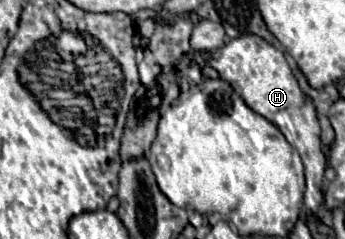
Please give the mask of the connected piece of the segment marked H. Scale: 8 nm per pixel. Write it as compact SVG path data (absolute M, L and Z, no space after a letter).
M254 34L238 36L236 40L230 40L224 48L218 48L210 54L208 64L220 74L222 80L226 80L240 96L242 100L260 116L264 116L268 122L272 122L280 132L286 136L290 146L298 150L304 170L306 170L306 192L304 192L304 214L312 216L318 212L320 204L324 202L322 194L322 180L326 170L326 156L322 152L322 140L320 140L320 126L316 118L316 106L312 98L308 98L294 78L284 54L270 46L268 42L262 42L262 38Z

